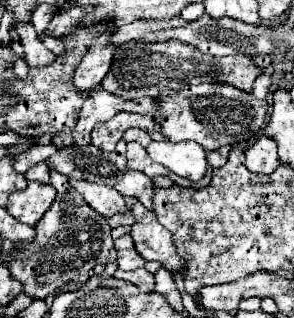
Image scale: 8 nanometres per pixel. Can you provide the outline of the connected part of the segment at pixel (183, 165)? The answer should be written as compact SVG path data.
M168 139L152 141L146 151L156 163L164 165L178 177L186 177L190 181L200 181L208 167L206 151L194 141L184 143L172 143Z

